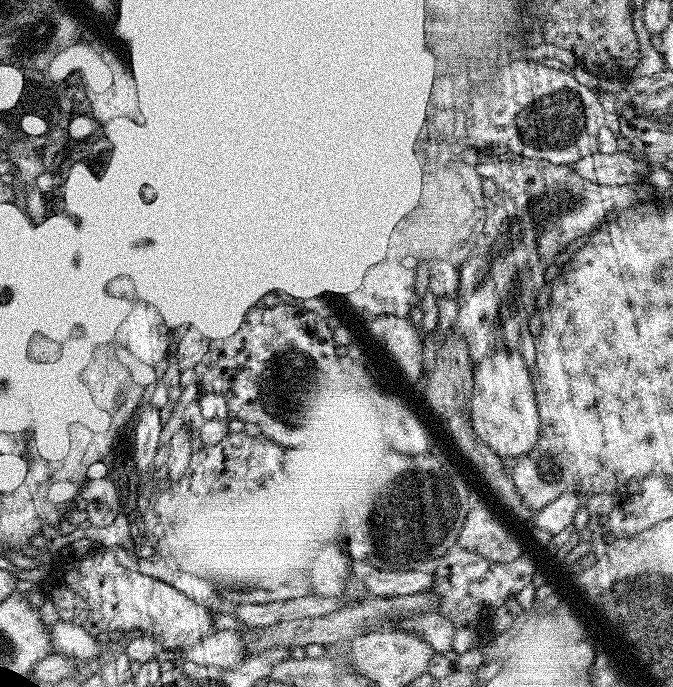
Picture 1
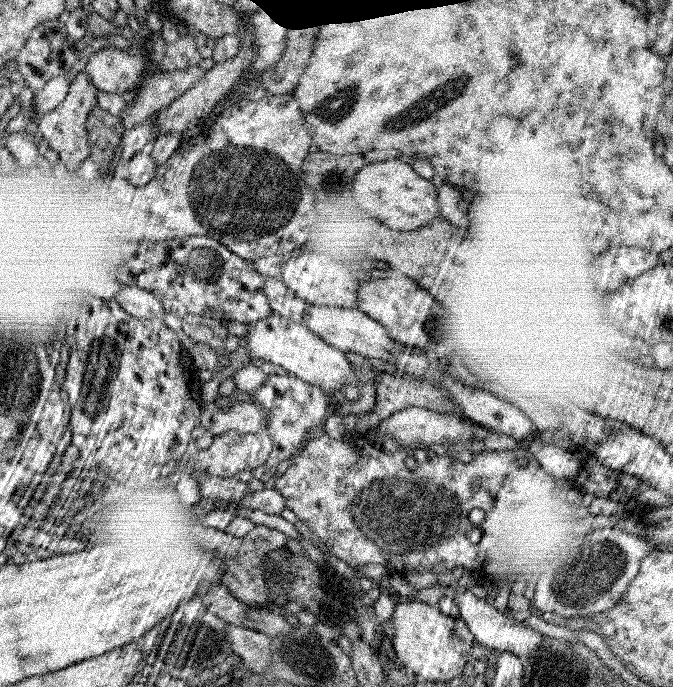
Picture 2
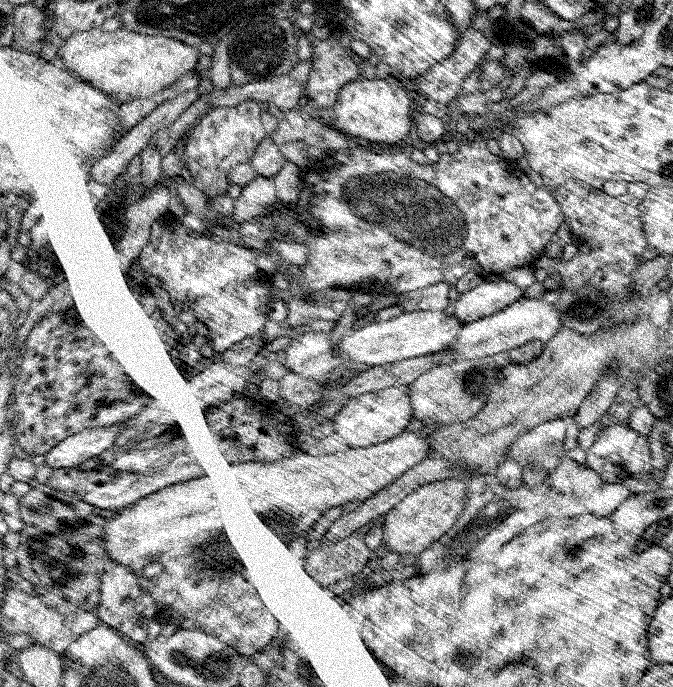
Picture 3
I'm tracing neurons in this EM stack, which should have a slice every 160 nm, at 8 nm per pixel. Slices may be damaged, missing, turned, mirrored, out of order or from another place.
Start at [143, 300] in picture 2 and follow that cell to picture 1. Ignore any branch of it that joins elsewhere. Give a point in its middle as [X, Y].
[328, 573]

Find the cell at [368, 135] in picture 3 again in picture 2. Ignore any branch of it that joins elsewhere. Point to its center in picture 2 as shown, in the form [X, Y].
[425, 643]

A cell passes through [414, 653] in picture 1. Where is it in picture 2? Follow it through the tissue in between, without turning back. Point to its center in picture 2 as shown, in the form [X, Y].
[231, 183]

